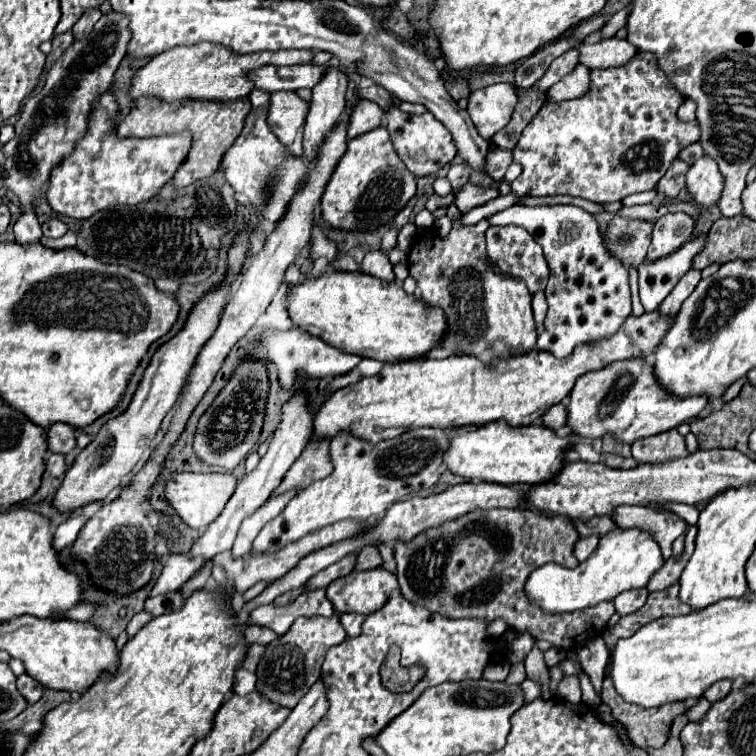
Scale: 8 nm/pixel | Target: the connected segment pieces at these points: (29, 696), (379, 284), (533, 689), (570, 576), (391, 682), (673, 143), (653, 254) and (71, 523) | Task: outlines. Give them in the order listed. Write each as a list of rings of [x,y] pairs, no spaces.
[[[23,674],[17,678],[17,688],[19,688],[19,694],[27,700],[27,704],[35,704],[43,694],[43,686],[29,674]]]
[[[331,270],[319,278],[307,276],[303,282],[289,284],[287,292],[287,312],[295,326],[339,350],[381,362],[425,356],[447,330],[439,308],[427,308],[423,300],[407,296],[395,282],[383,282],[363,272]]]
[[[529,678],[521,684],[521,688],[523,688],[523,694],[525,694],[525,704],[541,696],[541,688],[539,688],[535,682],[531,682]]]
[[[637,528],[613,530],[609,536],[599,540],[595,554],[591,554],[575,570],[557,564],[545,564],[531,572],[525,582],[525,596],[549,614],[585,610],[597,606],[599,602],[611,602],[617,594],[625,590],[645,588],[649,578],[663,566],[663,562],[665,560],[657,542],[651,540],[647,532],[641,532]]]
[[[393,645],[389,650],[389,656],[383,664],[383,682],[387,688],[395,690],[411,690],[423,676],[423,668],[403,668],[400,661],[400,650]]]
[[[637,52],[631,62],[619,68],[591,70],[591,88],[585,96],[577,100],[567,100],[563,104],[543,106],[539,114],[527,124],[521,134],[513,160],[523,166],[521,176],[511,184],[509,196],[497,196],[483,206],[473,208],[461,216],[461,224],[477,224],[485,216],[501,212],[517,202],[519,196],[551,196],[569,194],[581,196],[591,202],[617,202],[629,194],[653,190],[659,178],[665,174],[669,164],[677,158],[679,150],[699,140],[697,122],[679,122],[677,108],[683,104],[683,96],[667,84],[667,76],[657,68],[657,60],[651,52]]]
[[[669,212],[655,220],[653,224],[653,240],[647,252],[649,260],[659,260],[663,256],[673,254],[679,250],[681,244],[685,244],[693,232],[693,218],[683,212]]]
[[[79,514],[79,516],[69,516],[65,522],[61,522],[59,528],[55,530],[53,546],[55,546],[57,550],[63,550],[65,546],[73,544],[73,540],[77,538],[77,534],[79,534],[79,530],[83,528],[85,520],[87,520],[87,516]]]

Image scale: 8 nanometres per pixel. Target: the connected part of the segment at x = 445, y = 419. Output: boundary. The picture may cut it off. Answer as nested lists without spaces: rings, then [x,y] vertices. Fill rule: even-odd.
[[[649,312],[639,318],[629,316],[617,334],[599,342],[581,344],[563,360],[535,348],[525,356],[499,360],[495,366],[485,366],[473,356],[385,364],[379,374],[361,378],[359,382],[333,392],[325,400],[313,418],[309,442],[327,440],[339,432],[347,432],[363,442],[377,444],[423,426],[449,430],[467,424],[479,426],[493,420],[505,420],[511,426],[529,426],[539,420],[549,406],[569,396],[577,376],[601,370],[615,360],[651,354],[671,324],[673,320],[659,316],[659,312]]]

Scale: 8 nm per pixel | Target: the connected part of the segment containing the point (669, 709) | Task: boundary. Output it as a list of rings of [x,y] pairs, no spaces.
[[[605,674],[603,682],[603,702],[613,710],[613,716],[627,726],[629,738],[641,748],[661,748],[667,742],[667,726],[685,712],[683,702],[665,704],[659,708],[639,708],[635,704],[627,704],[615,692],[609,676]]]

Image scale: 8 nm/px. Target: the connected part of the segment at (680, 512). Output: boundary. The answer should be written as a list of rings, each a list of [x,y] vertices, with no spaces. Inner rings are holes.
[[[663,504],[663,506],[653,506],[653,508],[665,508],[665,510],[671,510],[675,512],[679,518],[687,520],[687,524],[695,524],[697,522],[697,516],[699,516],[699,510],[695,506],[689,506],[689,504]]]

